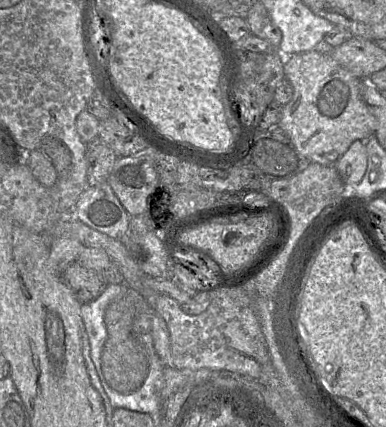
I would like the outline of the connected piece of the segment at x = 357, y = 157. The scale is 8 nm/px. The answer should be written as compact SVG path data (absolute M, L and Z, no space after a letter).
M355 140L335 163L335 169L345 185L355 185L364 176L367 168L365 142Z

